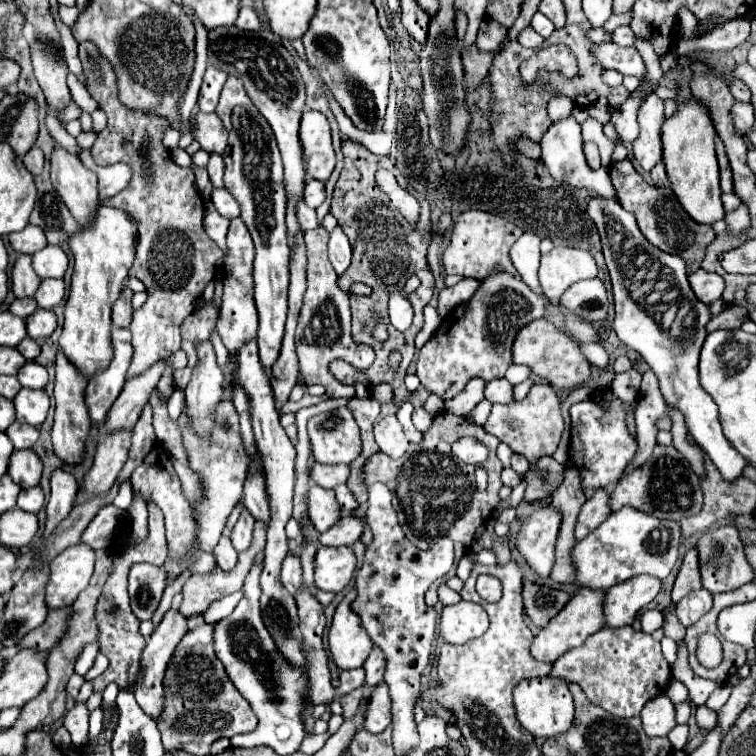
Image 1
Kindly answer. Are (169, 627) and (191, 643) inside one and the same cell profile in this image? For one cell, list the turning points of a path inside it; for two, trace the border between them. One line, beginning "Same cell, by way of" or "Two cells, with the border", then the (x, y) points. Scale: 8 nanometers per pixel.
Two cells, with the border (158, 716), (162, 713), (164, 703), (163, 681), (164, 676), (170, 670), (170, 658), (176, 646), (178, 646), (189, 630)

